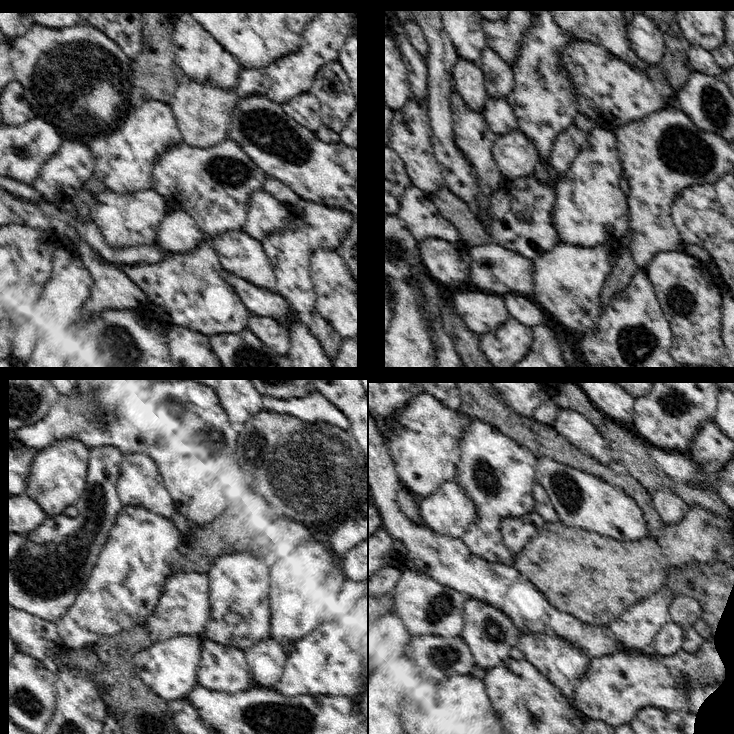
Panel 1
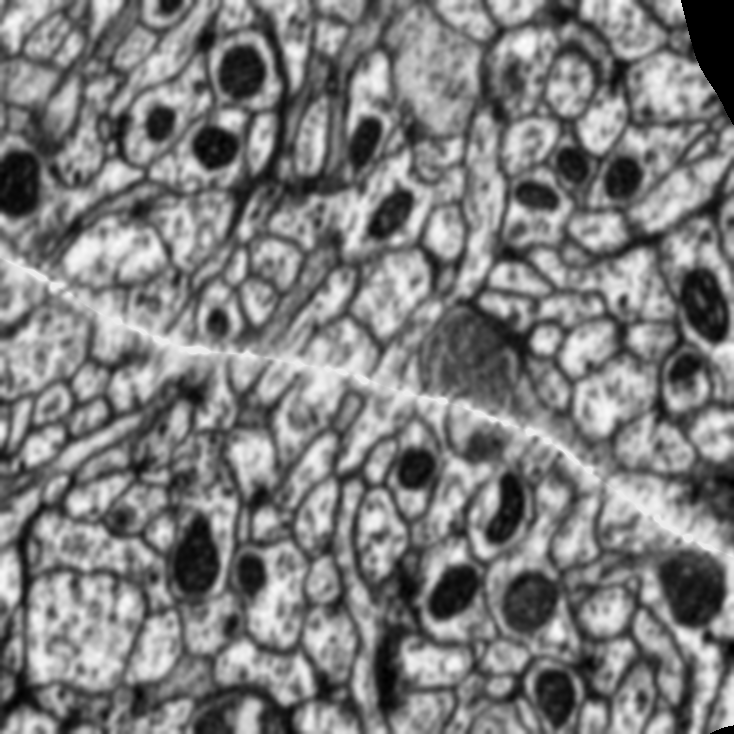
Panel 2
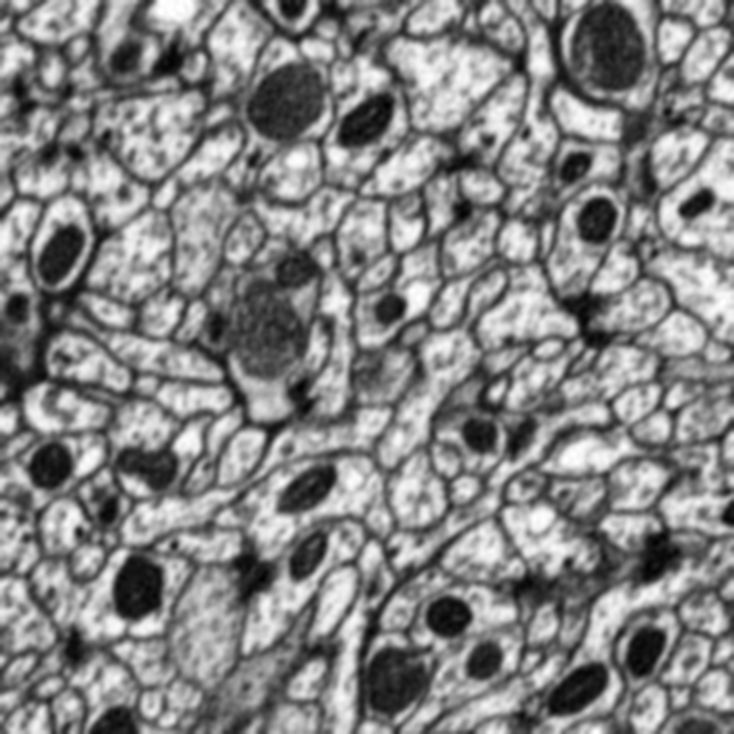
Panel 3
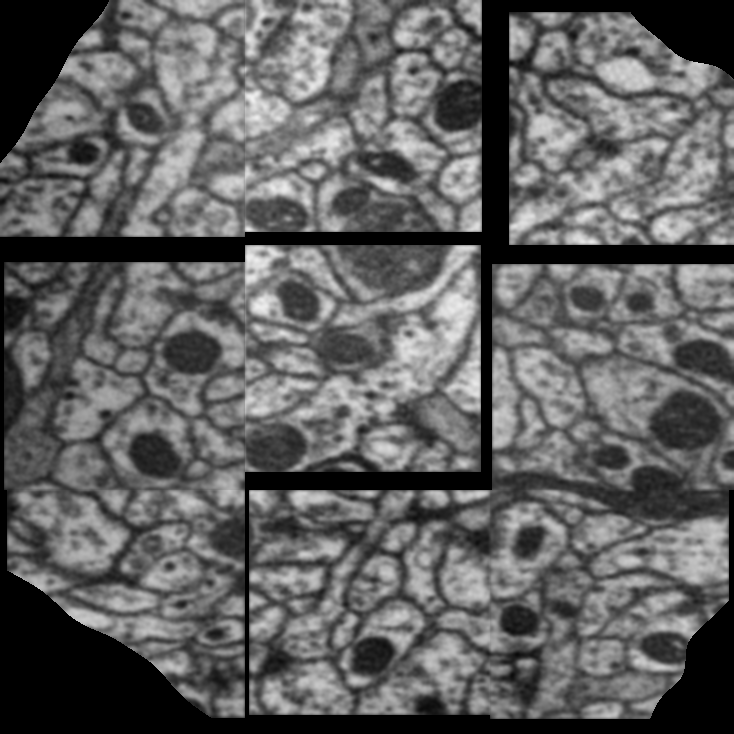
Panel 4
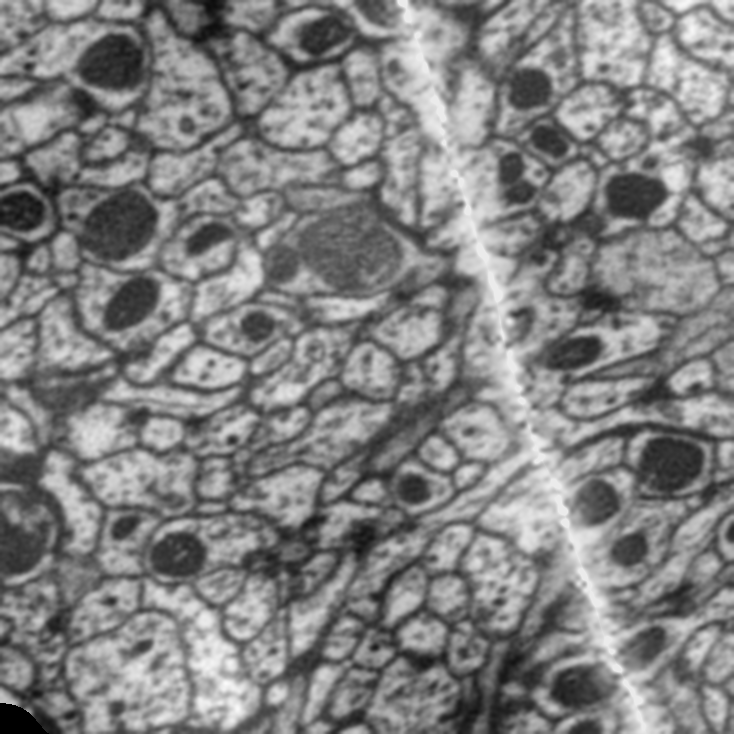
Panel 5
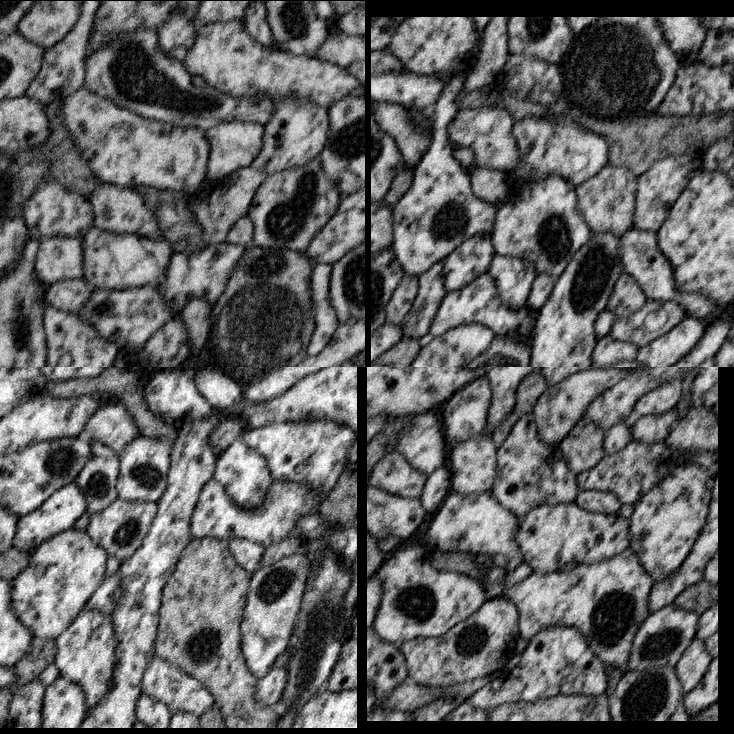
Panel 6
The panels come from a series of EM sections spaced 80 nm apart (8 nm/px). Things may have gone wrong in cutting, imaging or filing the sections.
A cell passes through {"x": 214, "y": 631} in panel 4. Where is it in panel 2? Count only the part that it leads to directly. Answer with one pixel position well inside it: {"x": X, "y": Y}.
{"x": 82, "y": 419}

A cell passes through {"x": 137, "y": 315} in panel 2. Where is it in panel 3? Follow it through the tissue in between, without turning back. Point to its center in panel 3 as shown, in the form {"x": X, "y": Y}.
{"x": 532, "y": 485}

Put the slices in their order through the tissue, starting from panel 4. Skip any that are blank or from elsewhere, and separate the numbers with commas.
4, 6, 1, 2, 5, 3

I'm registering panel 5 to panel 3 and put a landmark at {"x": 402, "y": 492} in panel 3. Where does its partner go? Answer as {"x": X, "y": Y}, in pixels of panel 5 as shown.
{"x": 479, "y": 419}

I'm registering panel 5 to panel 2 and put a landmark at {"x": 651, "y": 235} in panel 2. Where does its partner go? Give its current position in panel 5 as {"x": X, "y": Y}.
{"x": 468, "y": 72}

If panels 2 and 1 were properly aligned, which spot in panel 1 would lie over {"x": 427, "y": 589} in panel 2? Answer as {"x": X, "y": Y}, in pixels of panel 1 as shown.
{"x": 132, "y": 324}

